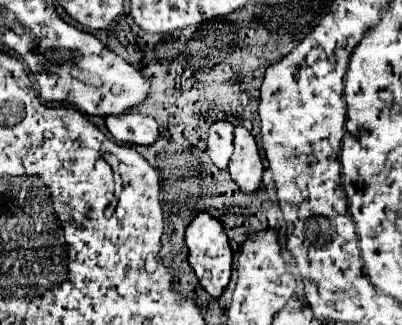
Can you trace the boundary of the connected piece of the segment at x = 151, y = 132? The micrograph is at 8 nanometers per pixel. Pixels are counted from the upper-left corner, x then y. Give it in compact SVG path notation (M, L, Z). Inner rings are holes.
M139 113L123 115L121 119L109 117L107 129L117 141L127 141L133 145L153 145L159 139L159 125L153 117Z

